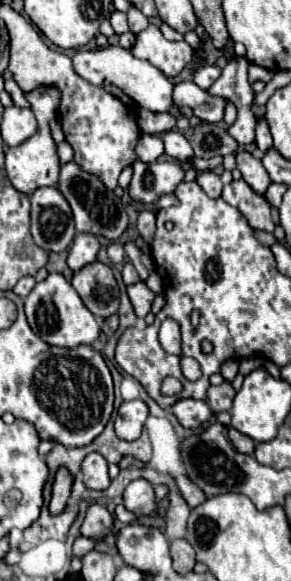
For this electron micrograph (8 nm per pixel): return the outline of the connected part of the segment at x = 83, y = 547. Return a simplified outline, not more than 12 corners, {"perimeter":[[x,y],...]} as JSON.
{"perimeter":[[78,537],[74,541],[74,555],[82,557],[94,549],[92,537]]}

